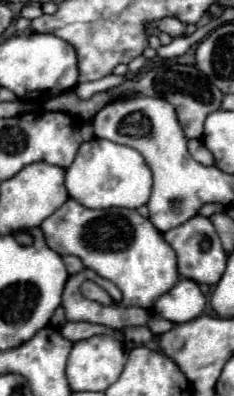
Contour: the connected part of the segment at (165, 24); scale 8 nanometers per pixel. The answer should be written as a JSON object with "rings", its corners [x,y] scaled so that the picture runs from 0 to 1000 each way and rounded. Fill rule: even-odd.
{"rings":[[[752,45],[658,51],[658,56],[641,56],[632,66],[658,71],[658,76],[675,76],[675,81],[709,81],[709,86],[726,86],[735,96],[744,96],[744,91],[778,91],[778,86],[786,86],[786,71],[795,71],[795,66],[786,66],[769,51],[752,51]]]}

